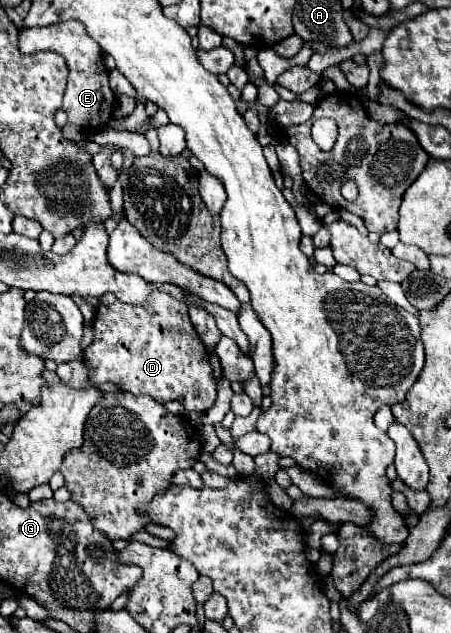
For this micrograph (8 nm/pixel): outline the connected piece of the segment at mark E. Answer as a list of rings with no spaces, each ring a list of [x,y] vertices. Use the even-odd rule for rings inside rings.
[[[70,20],[70,22],[58,22],[58,24],[50,24],[50,26],[42,26],[42,28],[20,30],[20,52],[34,54],[40,50],[50,50],[50,52],[62,54],[70,68],[68,88],[64,92],[64,104],[62,104],[62,110],[68,116],[68,124],[80,126],[84,130],[108,126],[112,112],[116,108],[116,96],[108,84],[108,70],[102,64],[102,60],[104,60],[102,50],[88,36],[84,24]]]

